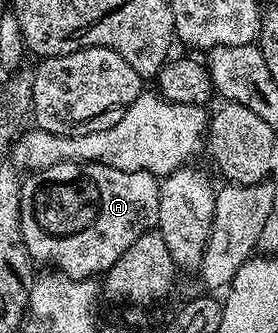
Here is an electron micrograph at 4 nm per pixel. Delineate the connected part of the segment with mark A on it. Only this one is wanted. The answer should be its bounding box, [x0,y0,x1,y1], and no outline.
[21,162,160,280]

